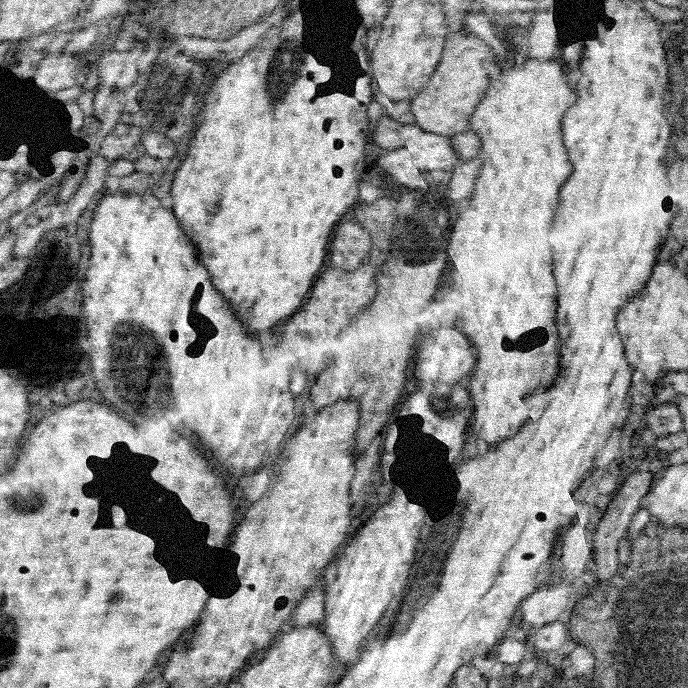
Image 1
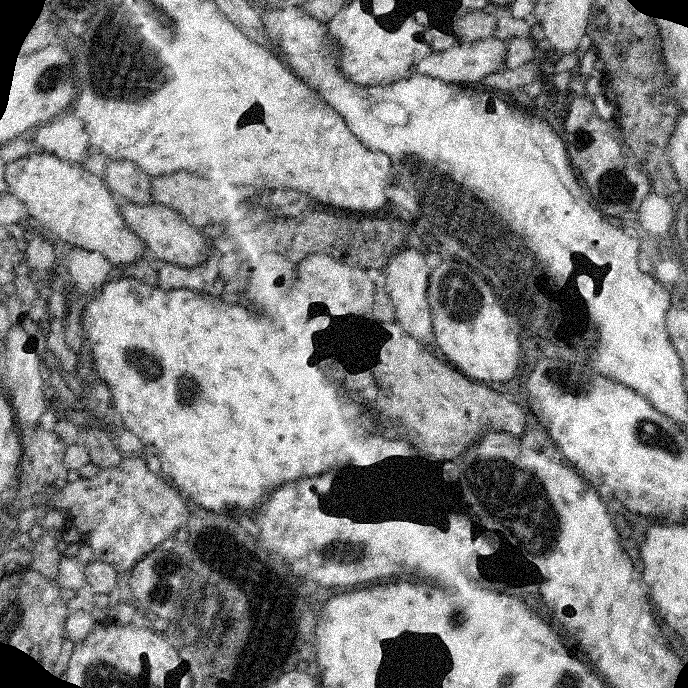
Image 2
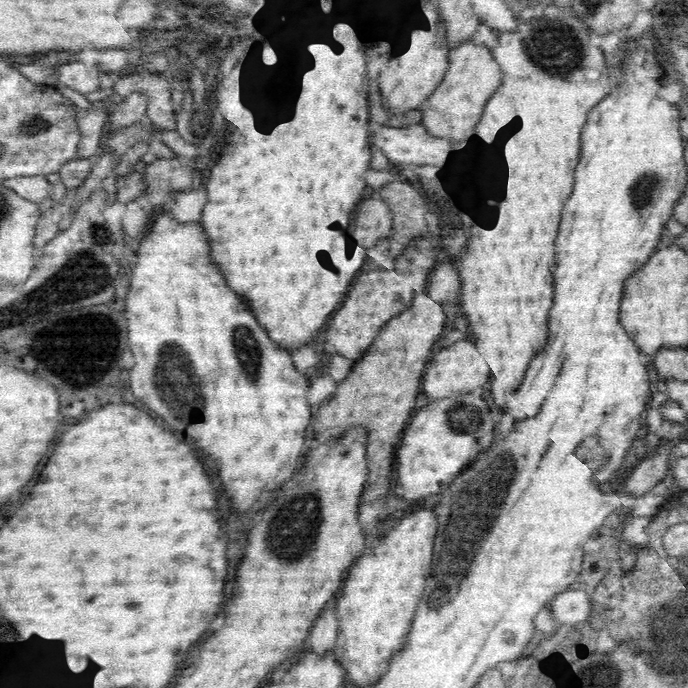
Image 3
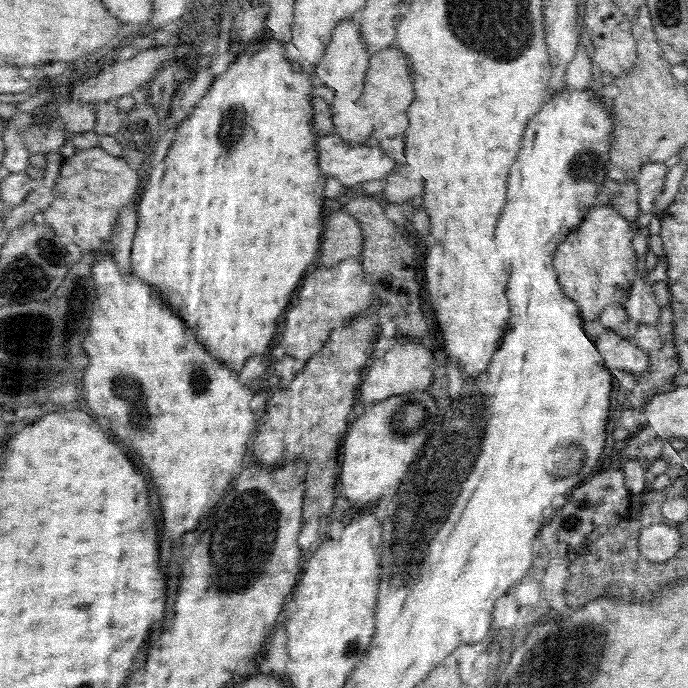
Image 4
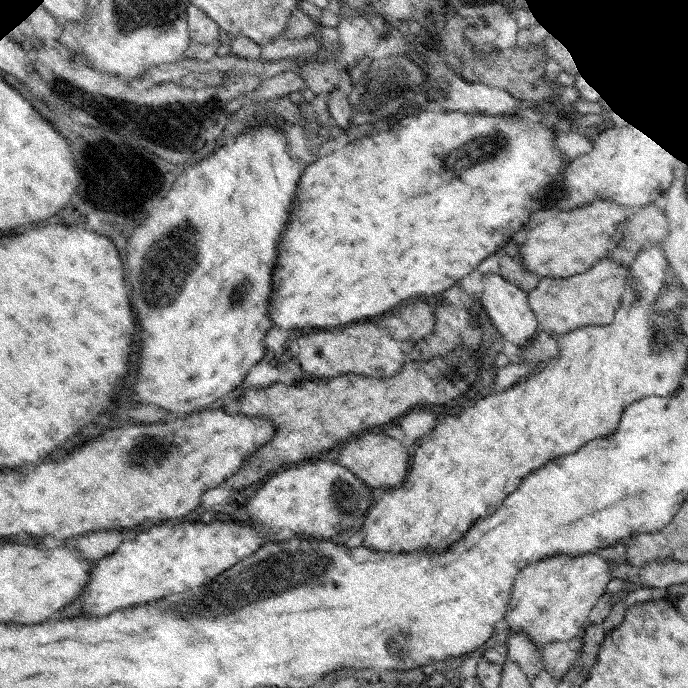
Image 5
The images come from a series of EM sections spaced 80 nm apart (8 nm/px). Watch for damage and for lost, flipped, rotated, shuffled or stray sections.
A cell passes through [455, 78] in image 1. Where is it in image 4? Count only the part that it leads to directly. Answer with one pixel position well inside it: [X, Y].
[389, 88]

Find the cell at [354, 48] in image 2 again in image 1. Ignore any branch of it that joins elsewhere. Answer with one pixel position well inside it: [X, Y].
[660, 331]

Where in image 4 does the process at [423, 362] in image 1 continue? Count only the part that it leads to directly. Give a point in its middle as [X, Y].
[408, 367]

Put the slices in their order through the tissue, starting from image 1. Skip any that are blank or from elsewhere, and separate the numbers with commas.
1, 5, 3, 4, 2

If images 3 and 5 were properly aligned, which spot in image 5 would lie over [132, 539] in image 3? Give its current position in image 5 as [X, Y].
[21, 349]

